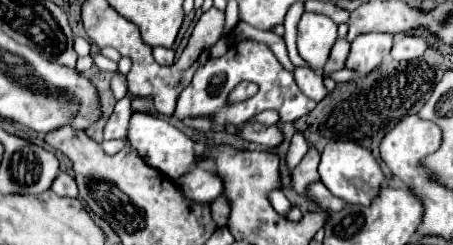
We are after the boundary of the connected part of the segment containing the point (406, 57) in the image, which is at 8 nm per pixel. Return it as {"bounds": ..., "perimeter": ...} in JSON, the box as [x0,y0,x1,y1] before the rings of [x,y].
{"bounds":[390,35,428,61],"perimeter":[[[404,35],[404,37],[394,41],[394,47],[392,47],[390,55],[392,55],[394,61],[412,61],[418,55],[422,55],[426,49],[428,49],[428,43],[424,39]]]}

